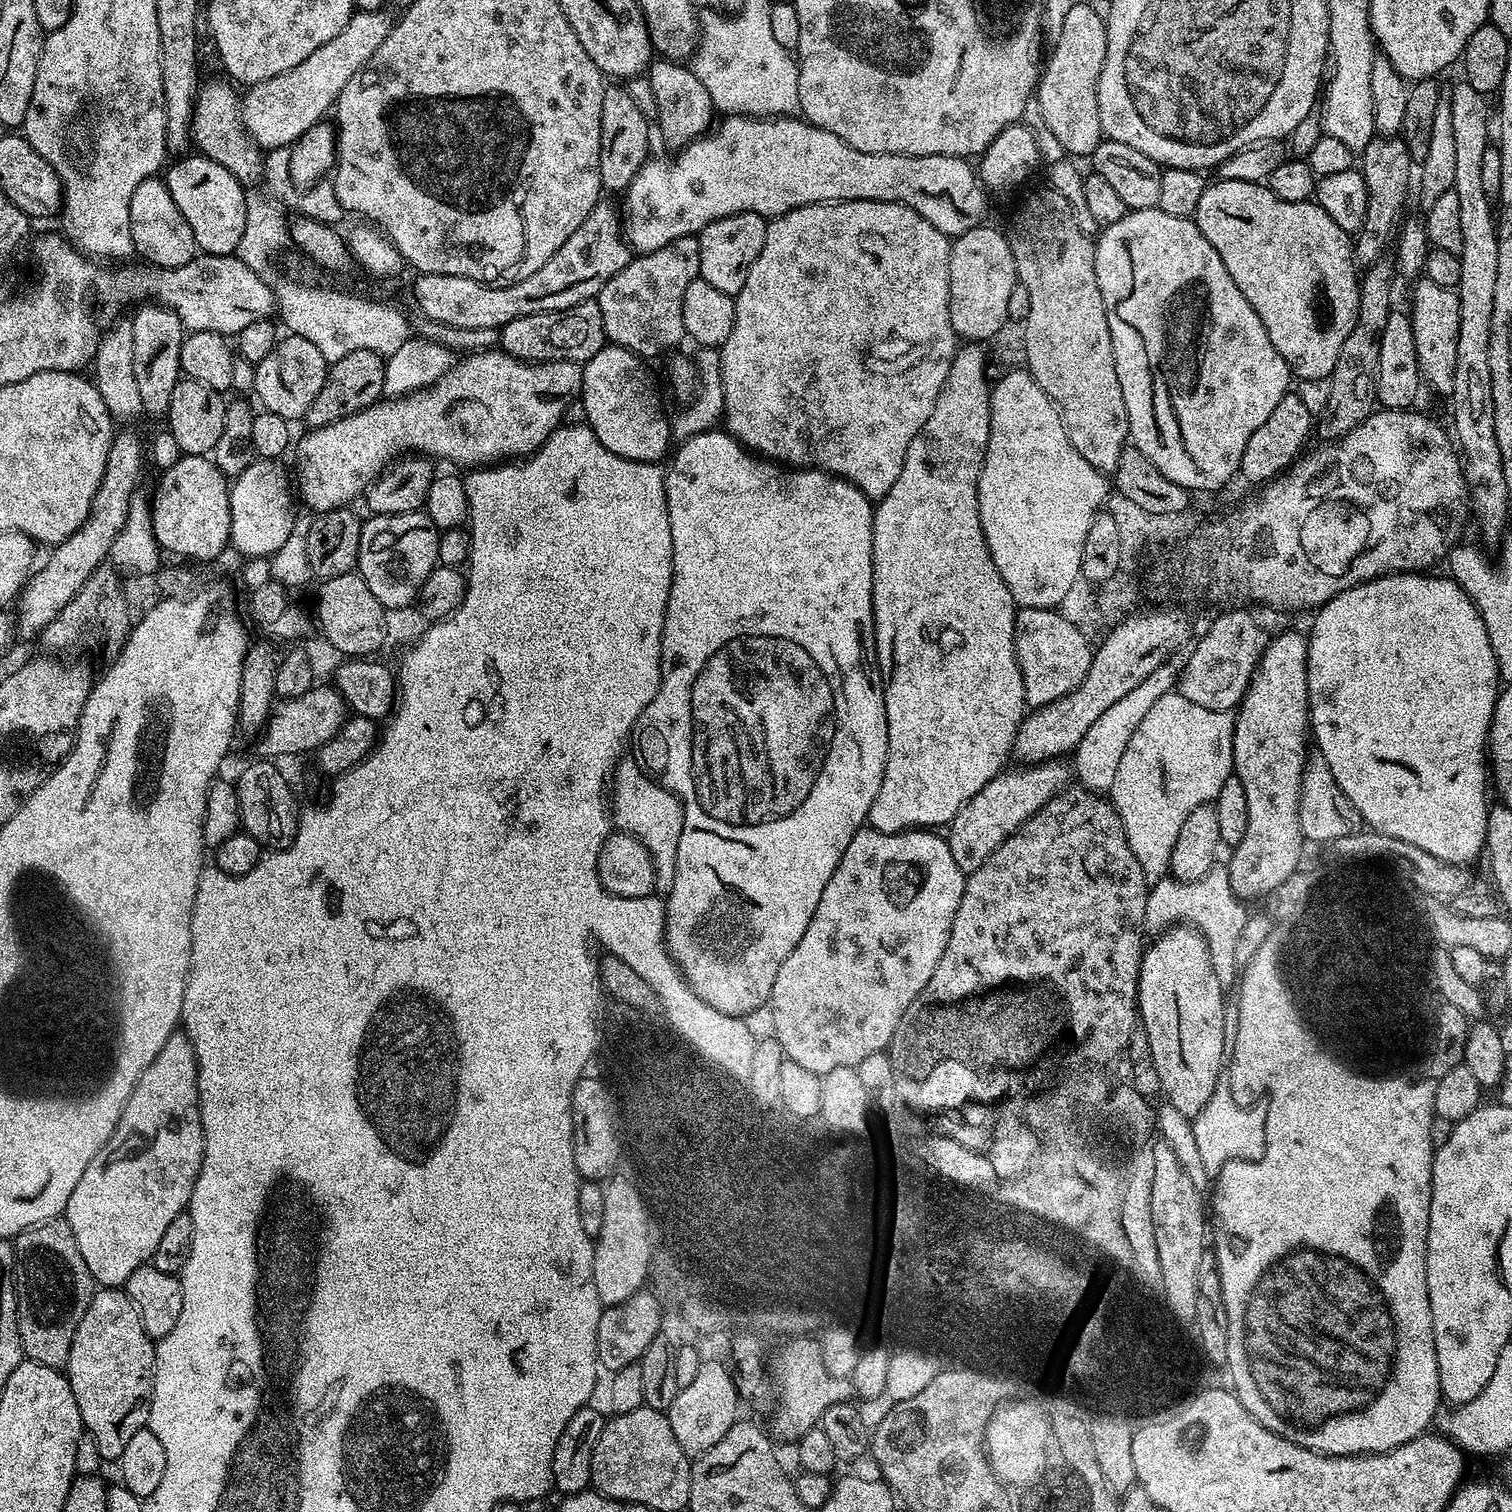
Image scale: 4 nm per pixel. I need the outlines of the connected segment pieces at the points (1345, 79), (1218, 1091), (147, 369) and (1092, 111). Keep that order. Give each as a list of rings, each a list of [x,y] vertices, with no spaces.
[[[1328,32],[1330,45],[1330,79],[1322,92],[1322,132],[1330,138],[1338,138],[1354,154],[1363,153],[1364,147],[1377,135],[1372,103],[1370,102],[1370,66],[1374,59],[1372,32]]]
[[[1221,1078],[1210,1094],[1210,1102],[1191,1121],[1195,1141],[1198,1142],[1199,1157],[1209,1177],[1216,1177],[1231,1160],[1259,1160],[1264,1150],[1265,1109],[1243,1108],[1232,1093],[1228,1078]]]
[[[148,302],[130,317],[132,341],[134,342],[134,379],[138,382],[138,395],[142,397],[143,415],[167,417],[170,406],[170,394],[182,378],[180,370],[180,347],[186,335],[186,329],[168,308],[156,302]]]
[[[1077,2],[1067,11],[1066,20],[1062,25],[1062,34],[1051,45],[1052,53],[1047,53],[1046,63],[1039,75],[1034,91],[1034,99],[1041,108],[1042,118],[1055,138],[1058,138],[1065,153],[1069,157],[1091,157],[1092,151],[1099,146],[1102,133],[1100,119],[1098,118],[1098,78],[1102,72],[1102,62],[1106,58],[1106,30],[1108,25],[1105,20],[1098,18],[1094,10],[1090,10],[1087,2]]]

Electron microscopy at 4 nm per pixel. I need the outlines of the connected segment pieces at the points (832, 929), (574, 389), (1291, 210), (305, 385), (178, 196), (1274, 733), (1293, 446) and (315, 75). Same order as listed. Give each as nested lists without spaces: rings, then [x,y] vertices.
[[[865,826],[850,838],[850,846],[846,846],[846,854],[838,862],[834,874],[830,874],[830,882],[822,890],[822,898],[818,898],[818,910],[814,910],[814,918],[810,918],[810,926],[806,926],[806,934],[790,950],[786,962],[778,966],[778,978],[774,978],[772,987],[772,1028],[774,1039],[782,1046],[787,1059],[798,1062],[806,1070],[823,1074],[839,1068],[855,1068],[862,1058],[870,1058],[870,1054],[887,1049],[894,1038],[894,1030],[902,1019],[902,1014],[915,999],[922,996],[924,987],[930,982],[930,974],[934,974],[934,966],[938,966],[938,958],[946,950],[946,942],[950,938],[950,930],[954,926],[954,914],[958,914],[958,902],[962,902],[966,873],[958,870],[958,862],[954,862],[950,854],[950,846],[943,835],[935,836],[932,830],[905,830],[894,834],[882,834],[871,826]]]
[[[483,350],[473,351],[471,354],[465,355],[464,361],[453,363],[452,367],[448,369],[446,374],[442,374],[442,378],[430,385],[428,388],[421,388],[419,392],[409,392],[406,396],[398,396],[395,398],[384,398],[370,407],[362,410],[353,416],[342,418],[333,424],[327,424],[321,428],[313,428],[305,431],[305,436],[295,441],[294,452],[296,448],[296,474],[294,470],[294,480],[298,485],[300,483],[300,494],[298,496],[301,500],[304,499],[304,504],[308,508],[313,508],[313,513],[319,514],[322,512],[329,512],[335,508],[343,508],[351,505],[352,499],[356,495],[363,493],[372,481],[377,480],[380,473],[393,463],[401,454],[412,453],[419,454],[425,458],[435,458],[437,461],[449,460],[452,464],[461,464],[464,470],[475,470],[481,466],[492,466],[497,462],[508,462],[513,458],[527,458],[533,452],[538,452],[548,441],[548,437],[561,427],[564,411],[566,406],[570,406],[570,402],[574,402],[580,398],[580,391],[582,390],[582,378],[584,377],[584,369],[575,360],[548,360],[544,364],[530,364],[527,360],[516,360],[513,356],[509,356],[503,350]]]
[[[1217,179],[1215,183],[1205,187],[1198,201],[1194,217],[1198,230],[1218,250],[1222,266],[1234,278],[1234,286],[1242,290],[1246,302],[1254,306],[1254,314],[1262,318],[1262,326],[1266,326],[1266,334],[1270,334],[1274,350],[1282,354],[1289,373],[1297,381],[1327,381],[1338,354],[1342,354],[1342,342],[1346,342],[1358,318],[1361,277],[1358,272],[1356,276],[1353,237],[1315,202],[1286,202],[1260,182]]]
[[[285,335],[258,362],[256,366],[256,390],[255,399],[261,400],[263,411],[278,414],[289,422],[299,421],[310,410],[310,402],[314,402],[314,397],[318,395],[318,390],[322,390],[322,382],[326,382],[326,374],[330,363],[322,356],[313,343],[306,338],[296,335]]]
[[[184,154],[166,168],[166,183],[174,206],[182,210],[182,218],[190,222],[194,230],[194,242],[201,253],[209,256],[230,256],[242,241],[247,222],[247,200],[245,185],[230,174],[225,166],[201,154]]]
[[[1285,630],[1275,633],[1267,641],[1264,652],[1256,664],[1252,680],[1238,705],[1234,722],[1234,742],[1232,743],[1232,767],[1234,774],[1246,790],[1246,807],[1250,809],[1250,819],[1246,825],[1246,835],[1231,849],[1232,857],[1226,860],[1229,885],[1239,898],[1246,896],[1267,897],[1276,887],[1282,885],[1301,867],[1300,855],[1306,841],[1302,826],[1298,822],[1300,809],[1300,783],[1304,773],[1306,755],[1304,743],[1309,743],[1310,709],[1308,707],[1308,638],[1302,631]]]
[[[1299,394],[1284,396],[1282,402],[1274,406],[1270,418],[1266,418],[1266,422],[1262,422],[1262,426],[1250,434],[1250,442],[1246,442],[1246,450],[1242,454],[1239,475],[1245,476],[1252,484],[1267,485],[1293,467],[1294,461],[1305,451],[1304,443],[1311,432],[1313,435],[1314,413],[1306,406],[1306,402],[1302,402]]]
[[[380,10],[375,12],[353,11],[350,22],[346,22],[345,28],[336,37],[330,38],[330,42],[326,42],[326,46],[318,46],[318,50],[314,50],[314,54],[310,54],[310,58],[306,58],[306,62],[298,62],[298,66],[294,66],[266,82],[253,84],[245,91],[248,93],[243,93],[240,121],[244,124],[244,131],[252,135],[252,139],[260,145],[261,149],[288,148],[295,144],[302,134],[306,134],[306,130],[321,123],[327,117],[324,116],[327,112],[329,115],[333,111],[335,102],[346,86],[346,82],[350,82],[350,78],[354,78],[354,74],[363,70],[378,50],[378,46],[382,46],[382,42],[386,42],[393,21],[387,20],[383,16],[384,14]]]

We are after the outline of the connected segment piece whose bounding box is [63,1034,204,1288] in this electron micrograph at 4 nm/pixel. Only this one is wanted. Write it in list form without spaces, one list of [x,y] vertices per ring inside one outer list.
[[[173,1034],[166,1042],[166,1046],[162,1046],[162,1050],[158,1050],[158,1058],[154,1058],[154,1062],[150,1062],[150,1066],[146,1066],[146,1070],[138,1078],[138,1082],[122,1110],[122,1118],[118,1122],[110,1142],[106,1142],[106,1146],[102,1150],[98,1150],[98,1154],[94,1154],[90,1166],[86,1166],[86,1174],[82,1174],[82,1178],[78,1178],[78,1186],[74,1186],[74,1190],[70,1194],[70,1202],[63,1211],[70,1230],[74,1230],[74,1242],[78,1242],[78,1250],[82,1250],[82,1258],[85,1260],[92,1279],[97,1285],[106,1288],[120,1288],[127,1285],[130,1274],[134,1274],[134,1270],[138,1270],[142,1265],[151,1261],[154,1250],[158,1250],[158,1241],[162,1239],[162,1233],[170,1227],[170,1222],[174,1222],[174,1218],[178,1218],[180,1212],[187,1209],[188,1201],[192,1198],[194,1182],[202,1170],[203,1157],[204,1131],[200,1121],[200,1095],[198,1094],[196,1055],[187,1036]]]

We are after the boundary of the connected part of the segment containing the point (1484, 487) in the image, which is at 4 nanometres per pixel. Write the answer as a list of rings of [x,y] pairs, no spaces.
[[[1459,82],[1452,88],[1450,93],[1450,118],[1454,122],[1454,146],[1456,147],[1456,172],[1454,173],[1454,191],[1458,194],[1458,203],[1460,203],[1460,213],[1462,221],[1462,250],[1460,251],[1460,261],[1462,262],[1462,278],[1460,279],[1460,287],[1458,295],[1460,297],[1460,305],[1458,306],[1458,362],[1454,366],[1454,390],[1450,397],[1452,403],[1452,420],[1456,423],[1456,432],[1454,431],[1454,440],[1458,445],[1459,451],[1462,453],[1463,459],[1466,461],[1464,464],[1464,477],[1468,480],[1468,487],[1470,489],[1470,508],[1476,516],[1480,519],[1480,528],[1484,531],[1484,536],[1488,540],[1492,540],[1500,531],[1503,530],[1504,525],[1508,522],[1508,500],[1510,500],[1510,493],[1506,490],[1506,474],[1502,470],[1502,454],[1498,450],[1498,438],[1494,434],[1494,398],[1492,397],[1492,379],[1490,378],[1490,330],[1492,329],[1492,319],[1494,318],[1494,286],[1498,283],[1498,234],[1496,229],[1498,227],[1497,217],[1494,215],[1493,201],[1486,194],[1486,186],[1482,186],[1482,154],[1486,154],[1486,150],[1490,146],[1488,140],[1488,104],[1486,101],[1485,93],[1474,90],[1474,86],[1470,86],[1467,82]]]

